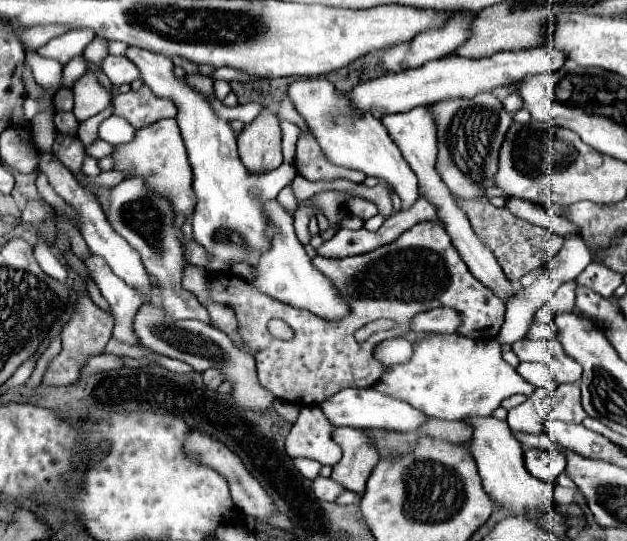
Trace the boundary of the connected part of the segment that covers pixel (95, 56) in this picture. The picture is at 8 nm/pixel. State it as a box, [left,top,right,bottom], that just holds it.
[84,37,108,67]

